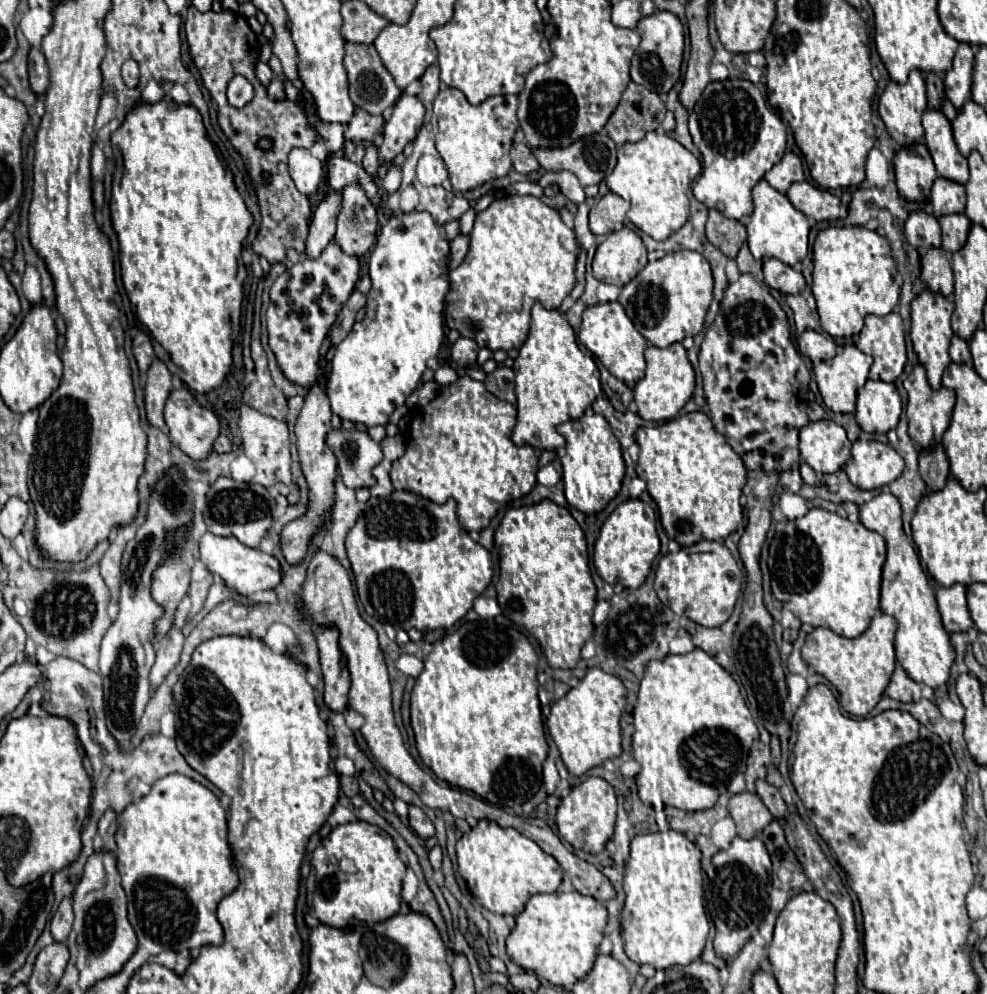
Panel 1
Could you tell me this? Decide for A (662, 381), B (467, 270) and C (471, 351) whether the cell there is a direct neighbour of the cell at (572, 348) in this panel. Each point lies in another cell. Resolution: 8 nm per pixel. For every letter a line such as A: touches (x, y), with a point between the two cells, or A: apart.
A: apart
B: touches (530, 318)
C: apart

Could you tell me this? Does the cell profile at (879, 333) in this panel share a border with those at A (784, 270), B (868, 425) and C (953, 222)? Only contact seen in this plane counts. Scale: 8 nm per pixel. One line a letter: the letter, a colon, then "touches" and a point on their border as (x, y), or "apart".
A: apart
B: touches (880, 380)
C: apart

